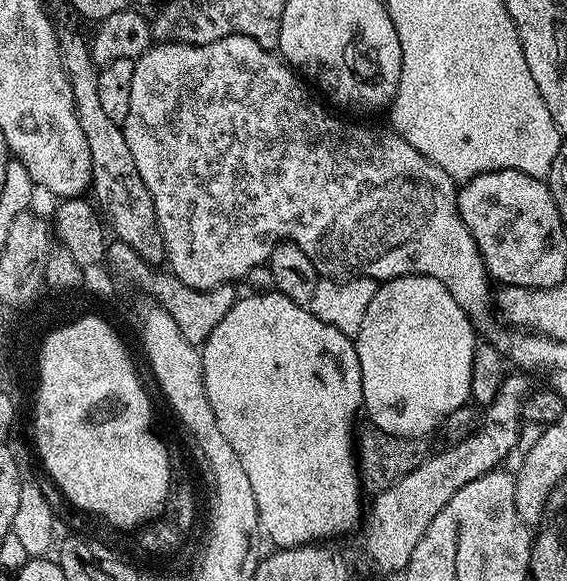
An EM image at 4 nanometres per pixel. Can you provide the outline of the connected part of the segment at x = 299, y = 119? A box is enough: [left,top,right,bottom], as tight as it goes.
[121,35,494,328]

